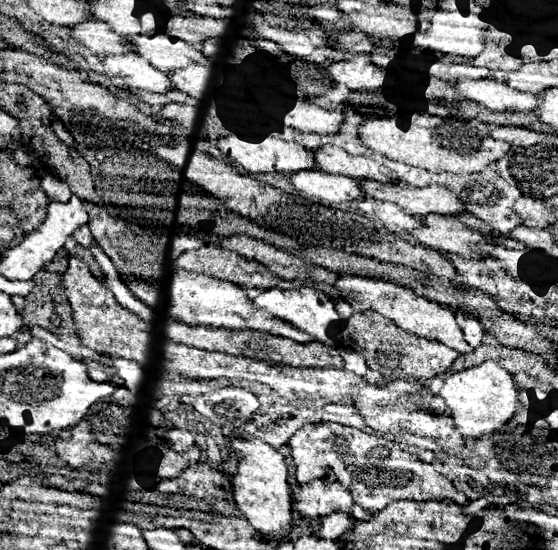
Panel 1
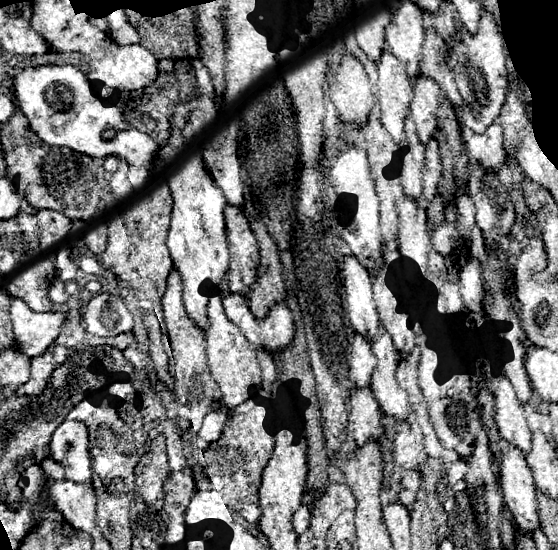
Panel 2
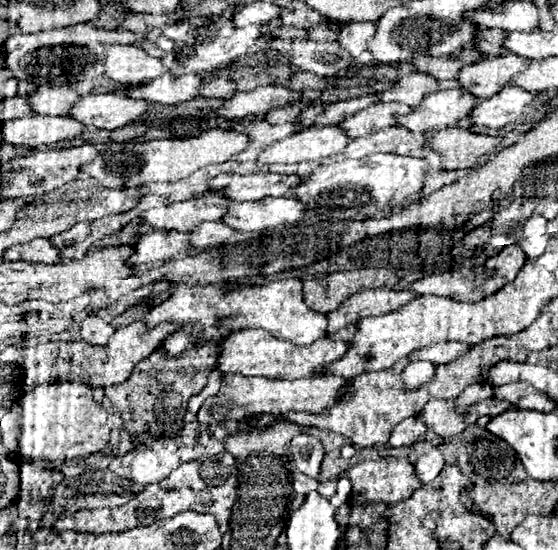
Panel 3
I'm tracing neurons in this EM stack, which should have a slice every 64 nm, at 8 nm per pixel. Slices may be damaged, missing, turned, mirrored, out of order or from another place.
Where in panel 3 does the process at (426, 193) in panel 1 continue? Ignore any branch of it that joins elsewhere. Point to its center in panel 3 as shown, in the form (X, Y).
(207, 207)

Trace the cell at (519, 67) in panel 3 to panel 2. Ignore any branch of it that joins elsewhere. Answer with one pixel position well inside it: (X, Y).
(403, 36)

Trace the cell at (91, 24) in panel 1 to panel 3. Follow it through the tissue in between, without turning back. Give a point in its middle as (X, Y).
(544, 73)

